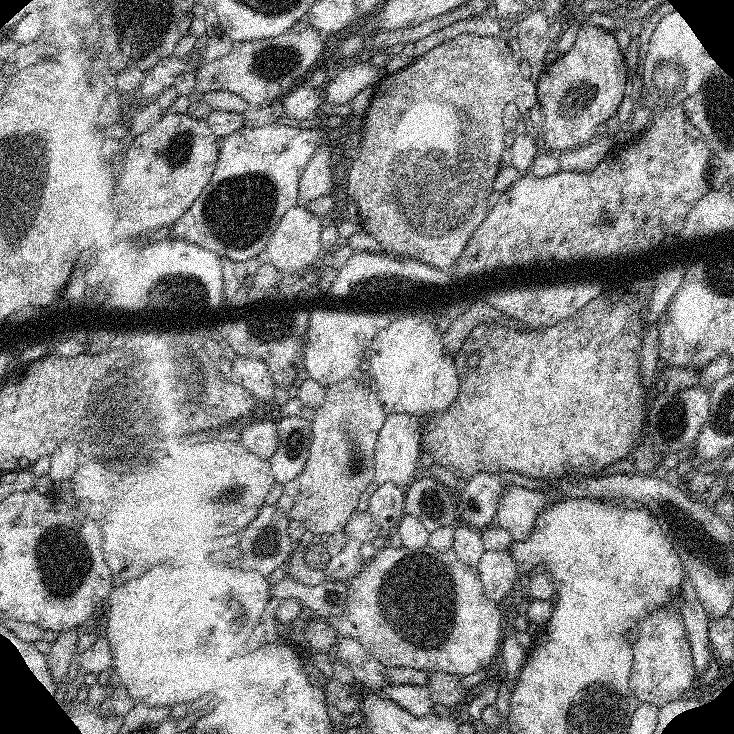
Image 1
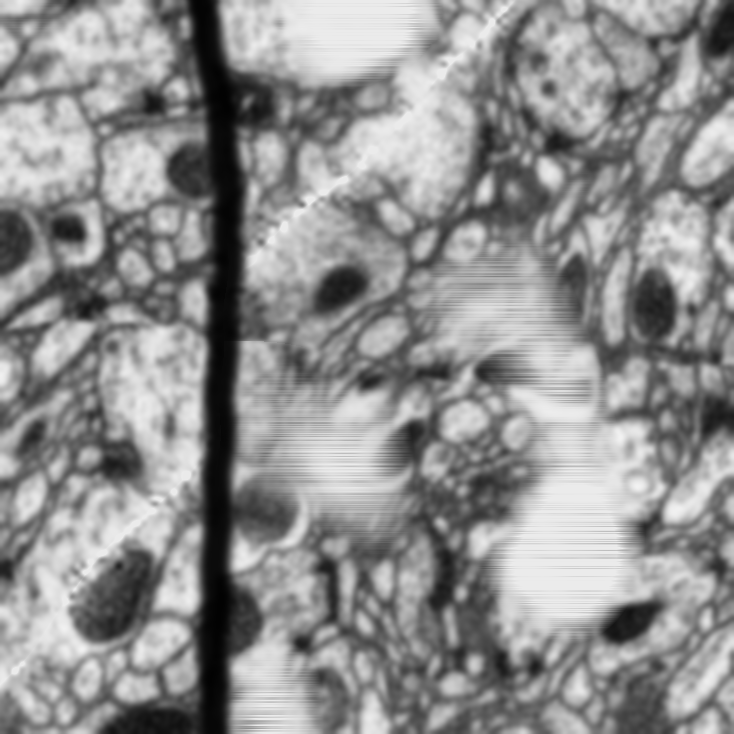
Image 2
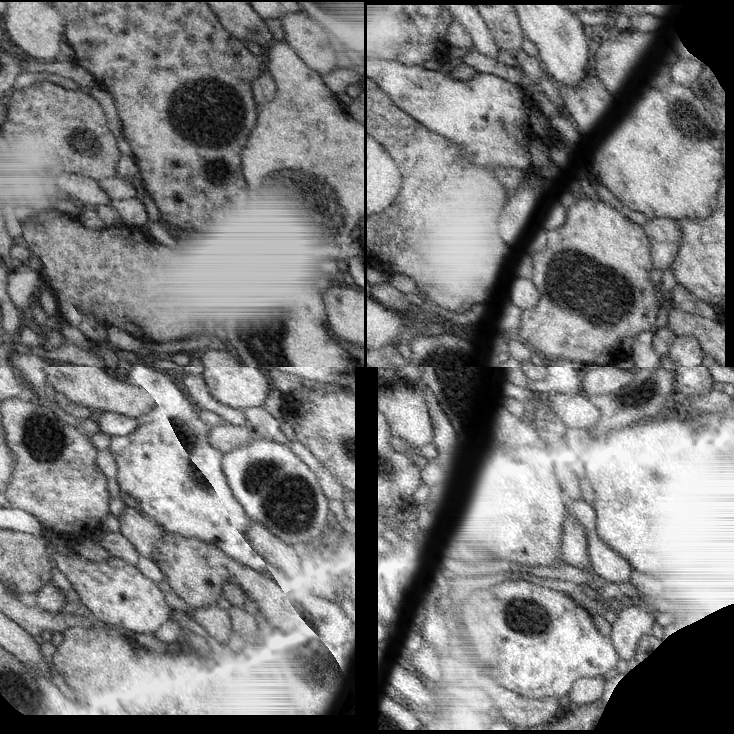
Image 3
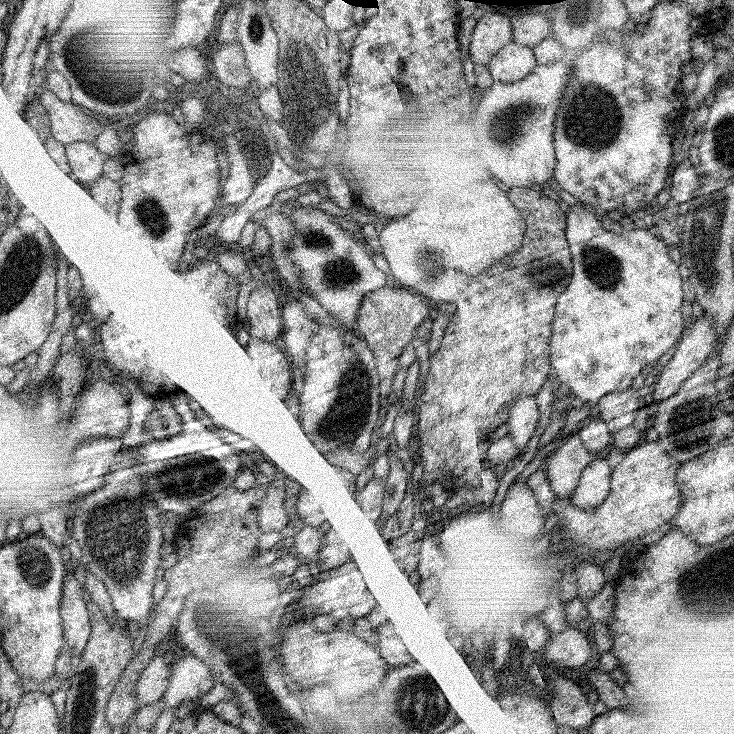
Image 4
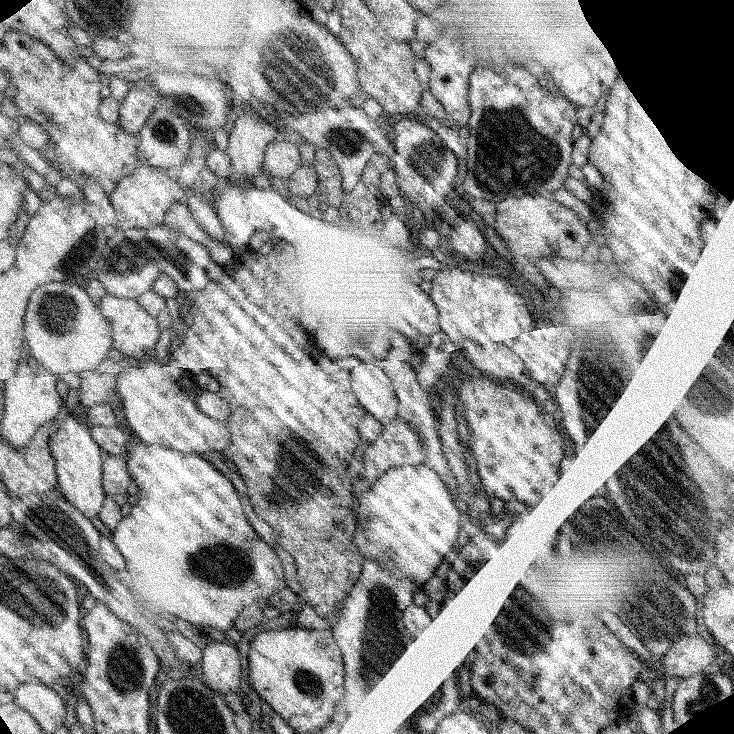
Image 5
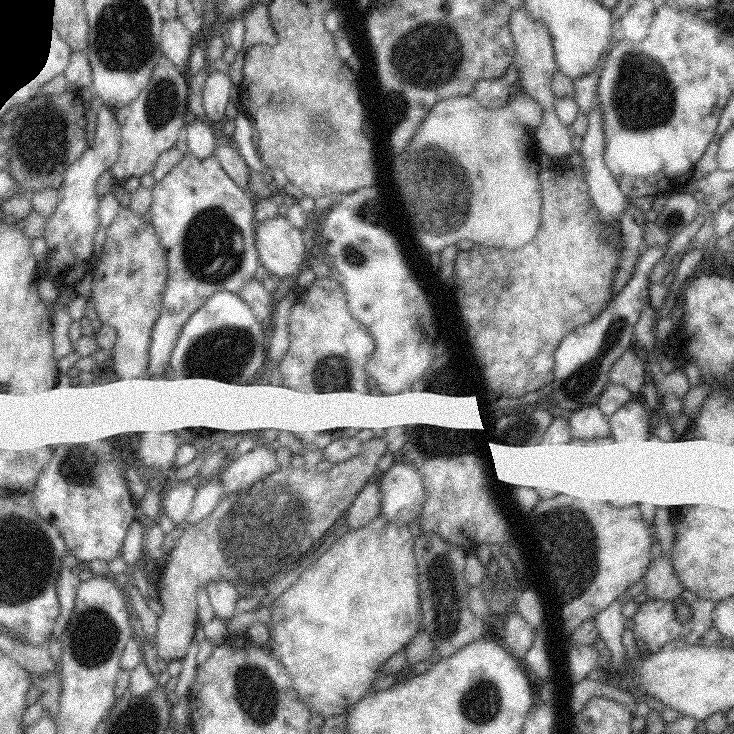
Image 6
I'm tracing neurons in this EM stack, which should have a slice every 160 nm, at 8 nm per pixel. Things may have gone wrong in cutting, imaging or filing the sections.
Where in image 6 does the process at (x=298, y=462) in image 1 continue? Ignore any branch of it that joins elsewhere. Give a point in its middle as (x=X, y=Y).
(x=404, y=498)

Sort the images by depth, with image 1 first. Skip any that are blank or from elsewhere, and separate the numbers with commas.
1, 6, 3, 2, 4, 5

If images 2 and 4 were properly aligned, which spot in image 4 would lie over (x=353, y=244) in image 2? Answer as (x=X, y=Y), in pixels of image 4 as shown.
(x=352, y=580)

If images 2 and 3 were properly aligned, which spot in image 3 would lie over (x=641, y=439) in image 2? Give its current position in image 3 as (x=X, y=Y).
(x=232, y=541)

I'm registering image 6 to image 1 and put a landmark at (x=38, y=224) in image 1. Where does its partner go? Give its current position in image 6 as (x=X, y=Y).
(x=17, y=366)

